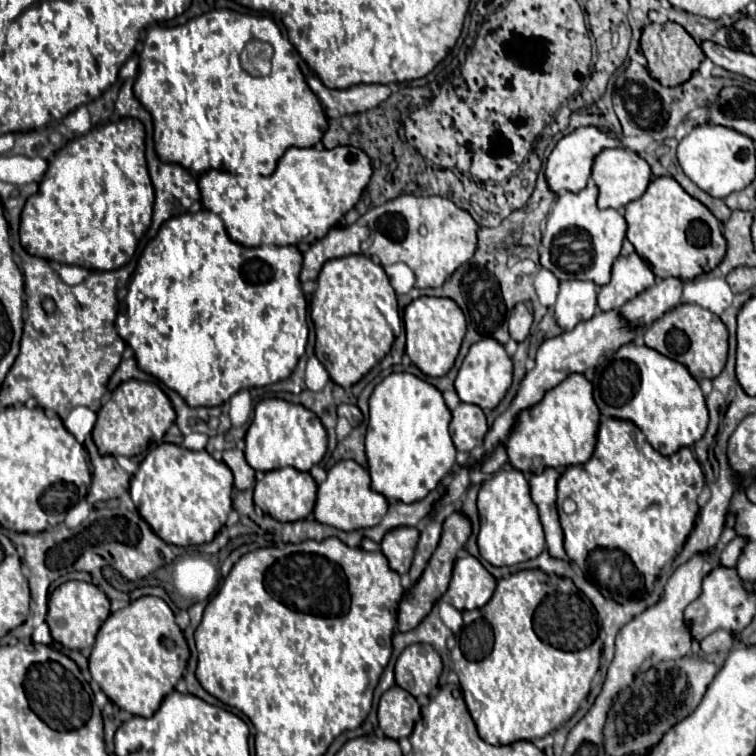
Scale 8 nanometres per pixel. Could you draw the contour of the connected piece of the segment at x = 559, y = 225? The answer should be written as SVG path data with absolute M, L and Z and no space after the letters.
M593 180L579 192L561 192L547 218L547 228L541 238L541 264L559 280L593 280L603 286L611 280L611 266L621 252L627 234L627 222L619 210L601 210L597 206L599 188Z

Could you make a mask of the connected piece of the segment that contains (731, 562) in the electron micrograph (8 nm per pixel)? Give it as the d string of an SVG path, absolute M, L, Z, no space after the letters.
M737 536L737 538L733 538L721 552L719 552L719 558L721 558L721 564L723 566L735 566L737 564L737 560L739 560L739 556L743 554L743 550L745 550L745 546L747 546L747 538L745 536Z

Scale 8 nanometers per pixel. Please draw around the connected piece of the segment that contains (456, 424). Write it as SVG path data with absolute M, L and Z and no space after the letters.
M459 404L453 410L449 430L455 448L461 452L471 452L485 440L489 426L483 410L477 404Z

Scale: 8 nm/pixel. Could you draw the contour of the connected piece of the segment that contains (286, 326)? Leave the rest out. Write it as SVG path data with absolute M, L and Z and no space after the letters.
M199 210L199 212L185 212L181 216L173 216L161 224L157 236L143 250L139 264L137 264L137 270L135 270L131 284L129 284L125 304L121 306L121 312L119 312L119 314L123 314L123 318L117 318L117 322L123 322L123 324L115 324L115 328L117 328L119 336L133 348L135 360L137 360L139 368L143 368L143 372L159 378L167 388L175 390L191 406L219 406L219 404L227 402L241 388L267 386L267 384L289 378L289 374L297 366L297 360L305 354L309 326L307 326L307 301L303 296L303 290L301 290L301 282L299 282L301 260L303 260L301 252L295 246L247 248L247 246L235 244L227 236L223 220L213 212Z

